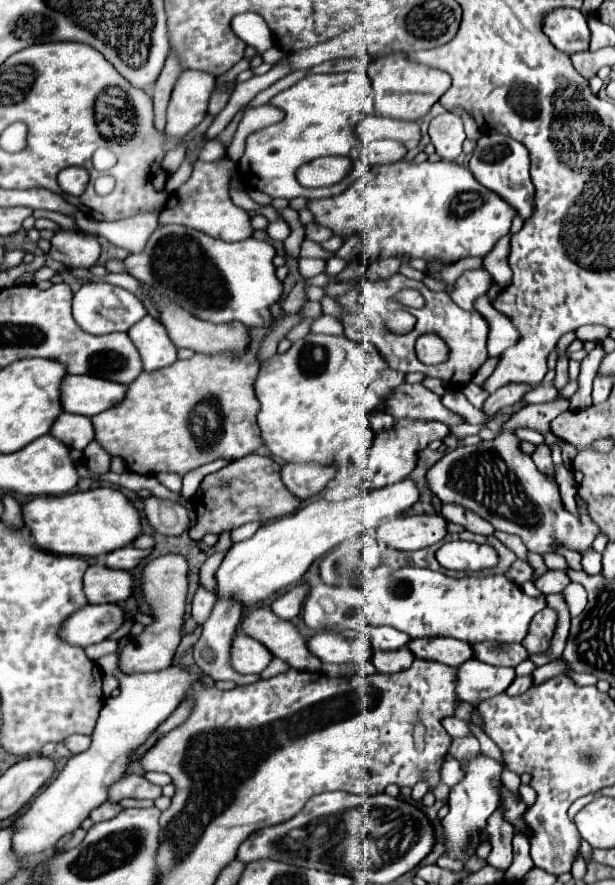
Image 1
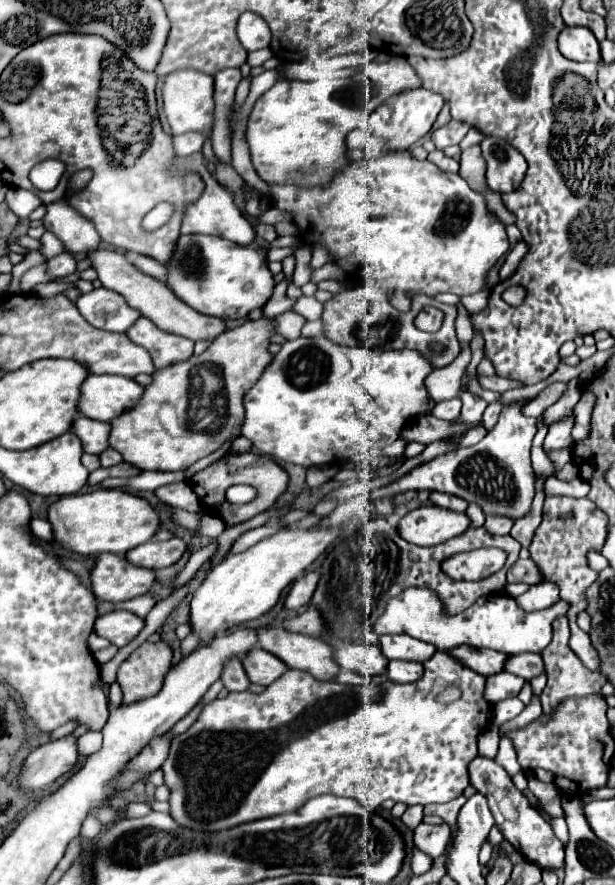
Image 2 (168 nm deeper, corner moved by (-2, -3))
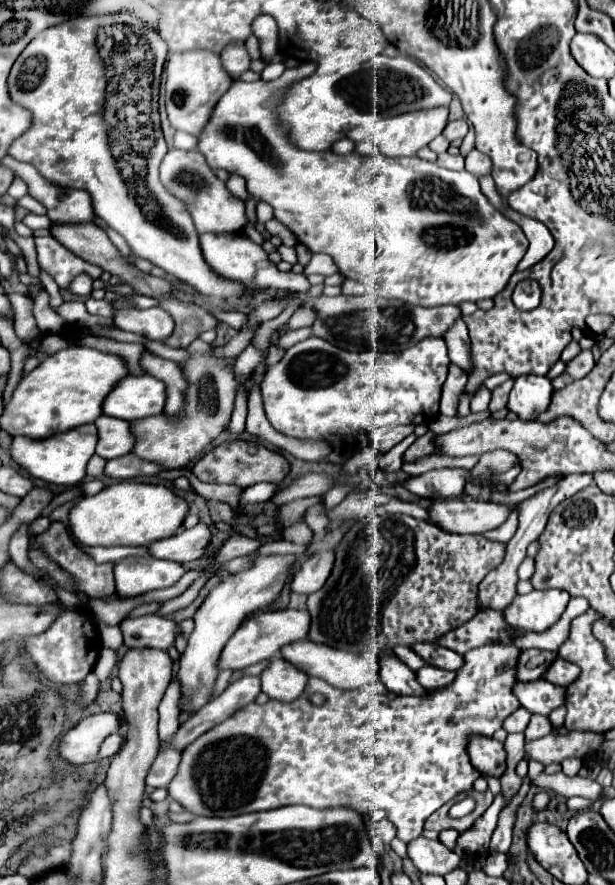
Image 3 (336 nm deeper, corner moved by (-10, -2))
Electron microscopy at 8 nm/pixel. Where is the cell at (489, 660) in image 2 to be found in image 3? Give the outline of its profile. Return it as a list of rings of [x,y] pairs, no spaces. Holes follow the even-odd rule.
[[[540,649],[522,651],[516,663],[516,679],[518,681],[540,679],[554,659],[556,659],[556,653],[550,653],[550,651],[540,651]]]

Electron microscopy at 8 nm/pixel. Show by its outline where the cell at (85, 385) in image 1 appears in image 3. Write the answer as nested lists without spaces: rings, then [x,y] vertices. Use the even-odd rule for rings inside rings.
[[[128,375],[116,383],[102,403],[102,413],[127,421],[158,415],[164,409],[164,383],[152,375]]]

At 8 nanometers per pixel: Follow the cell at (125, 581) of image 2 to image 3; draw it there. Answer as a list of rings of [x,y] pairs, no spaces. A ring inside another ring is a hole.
[[[126,557],[114,563],[116,593],[120,597],[134,597],[152,589],[174,585],[186,569],[172,561],[154,557]]]

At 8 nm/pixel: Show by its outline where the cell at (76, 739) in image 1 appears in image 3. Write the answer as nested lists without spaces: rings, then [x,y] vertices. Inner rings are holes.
[[[112,733],[108,735],[102,745],[100,745],[100,757],[112,757],[122,745],[122,735],[120,733]]]

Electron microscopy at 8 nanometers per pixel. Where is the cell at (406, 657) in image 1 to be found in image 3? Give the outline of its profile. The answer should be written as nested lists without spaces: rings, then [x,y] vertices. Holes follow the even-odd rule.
[[[424,665],[422,669],[416,671],[416,679],[426,691],[430,691],[434,687],[446,687],[454,679],[454,671],[446,671],[446,669],[438,669],[438,667],[432,667],[432,665]]]

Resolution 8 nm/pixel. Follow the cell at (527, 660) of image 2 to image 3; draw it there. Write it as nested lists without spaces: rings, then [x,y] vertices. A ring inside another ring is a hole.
[[[556,657],[556,659],[552,661],[552,667],[548,667],[548,671],[544,673],[544,679],[550,681],[550,683],[556,683],[556,685],[566,687],[568,683],[576,681],[578,673],[580,673],[580,671],[578,671],[578,667],[576,667],[574,663]]]

